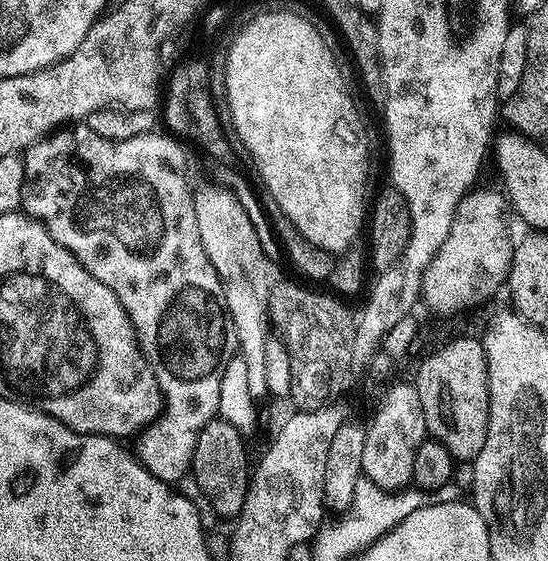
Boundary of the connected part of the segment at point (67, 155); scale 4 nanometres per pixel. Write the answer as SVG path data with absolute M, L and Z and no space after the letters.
M77 124L72 128L62 128L53 131L52 134L39 139L33 143L28 150L24 151L23 161L25 163L25 184L24 194L21 197L21 204L24 213L44 223L49 235L65 248L70 250L81 264L97 280L107 284L117 294L129 318L133 321L133 328L137 333L137 342L141 345L141 350L145 358L149 361L149 367L155 372L155 380L159 380L159 388L163 397L163 411L161 417L153 422L148 429L136 435L137 450L135 457L139 459L146 468L159 480L175 484L184 474L190 473L193 465L193 453L195 444L199 440L199 432L212 418L219 414L219 384L223 378L223 372L227 368L229 361L238 353L237 337L235 328L229 319L229 312L225 309L225 297L219 276L203 248L203 240L199 236L199 224L195 220L195 204L193 203L193 190L189 182L185 179L185 150L178 139L168 133L150 132L133 136L131 140L121 140L111 142L103 140L101 136L95 136L91 132L88 124Z

